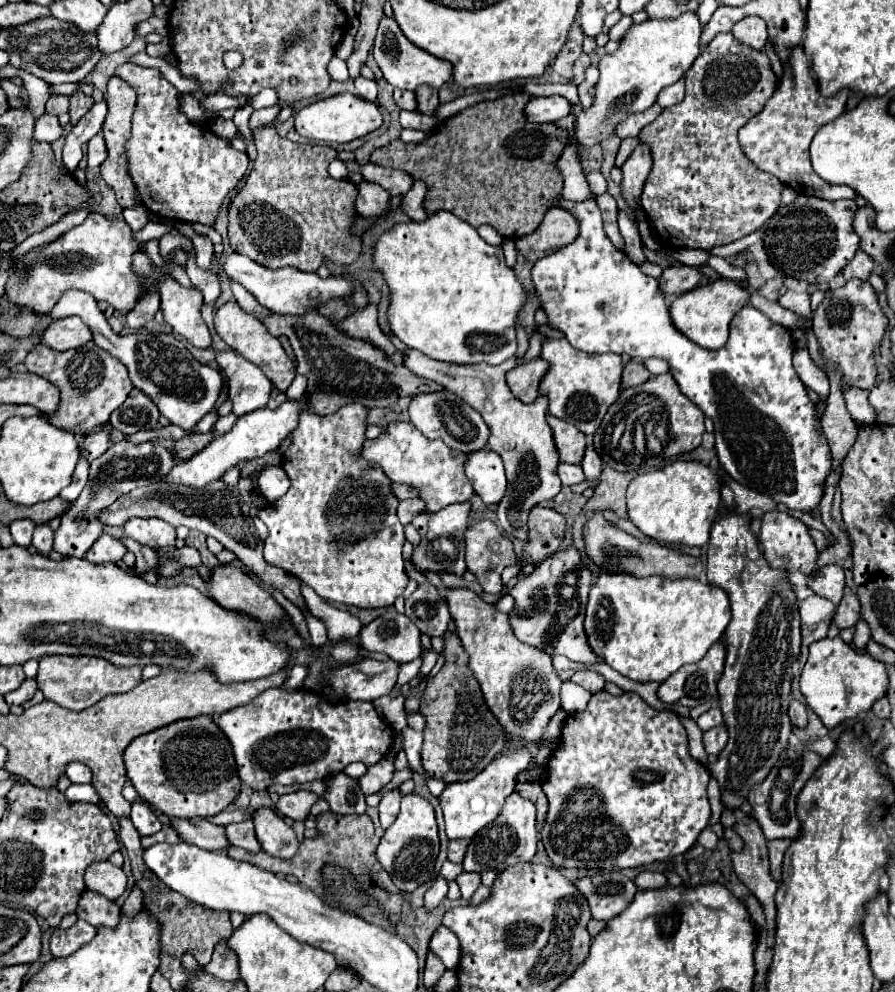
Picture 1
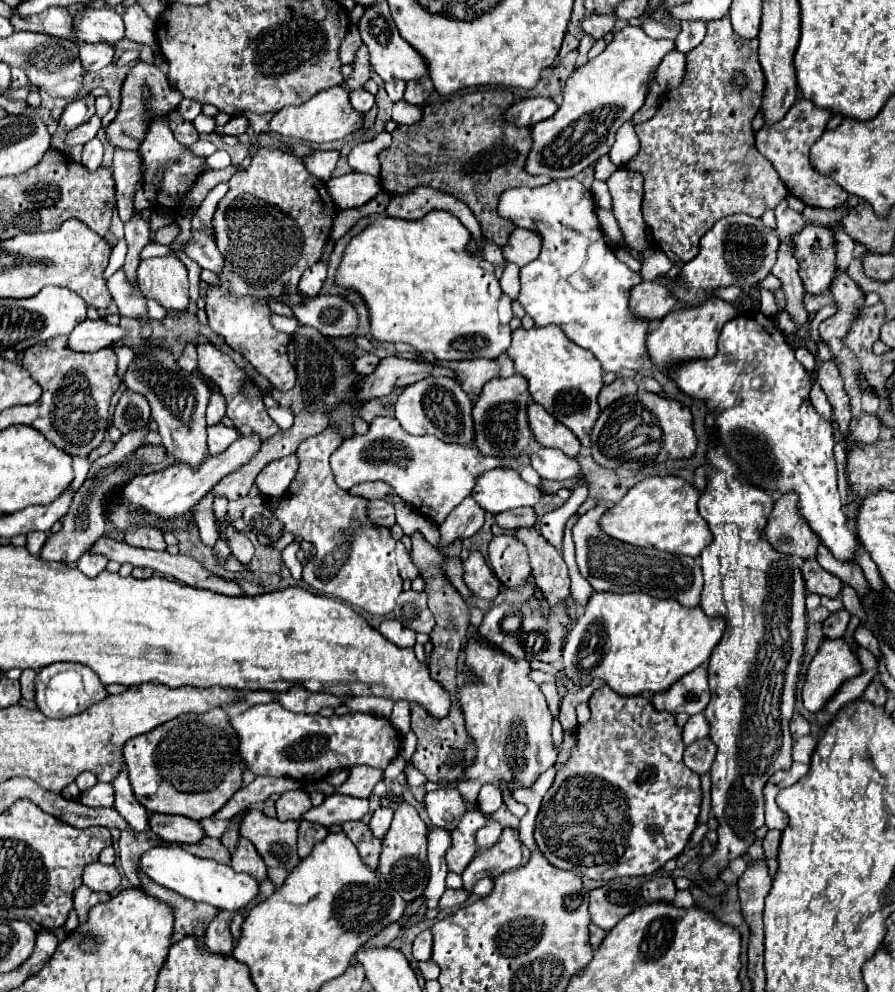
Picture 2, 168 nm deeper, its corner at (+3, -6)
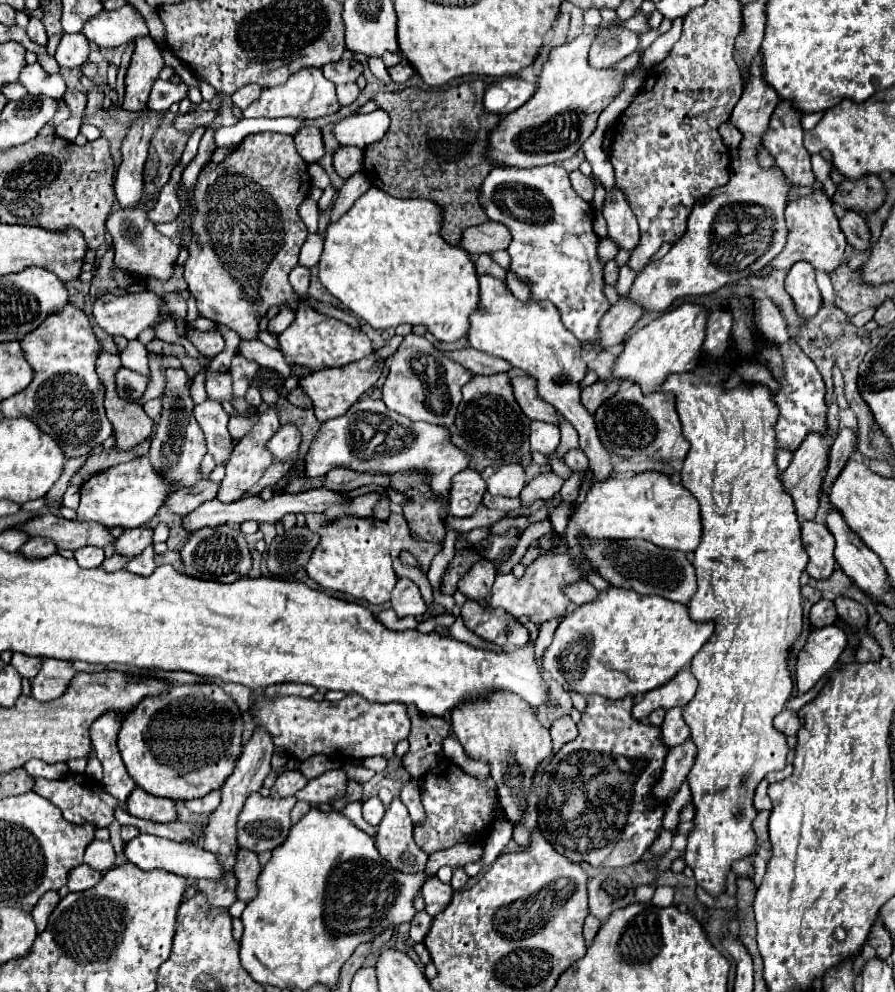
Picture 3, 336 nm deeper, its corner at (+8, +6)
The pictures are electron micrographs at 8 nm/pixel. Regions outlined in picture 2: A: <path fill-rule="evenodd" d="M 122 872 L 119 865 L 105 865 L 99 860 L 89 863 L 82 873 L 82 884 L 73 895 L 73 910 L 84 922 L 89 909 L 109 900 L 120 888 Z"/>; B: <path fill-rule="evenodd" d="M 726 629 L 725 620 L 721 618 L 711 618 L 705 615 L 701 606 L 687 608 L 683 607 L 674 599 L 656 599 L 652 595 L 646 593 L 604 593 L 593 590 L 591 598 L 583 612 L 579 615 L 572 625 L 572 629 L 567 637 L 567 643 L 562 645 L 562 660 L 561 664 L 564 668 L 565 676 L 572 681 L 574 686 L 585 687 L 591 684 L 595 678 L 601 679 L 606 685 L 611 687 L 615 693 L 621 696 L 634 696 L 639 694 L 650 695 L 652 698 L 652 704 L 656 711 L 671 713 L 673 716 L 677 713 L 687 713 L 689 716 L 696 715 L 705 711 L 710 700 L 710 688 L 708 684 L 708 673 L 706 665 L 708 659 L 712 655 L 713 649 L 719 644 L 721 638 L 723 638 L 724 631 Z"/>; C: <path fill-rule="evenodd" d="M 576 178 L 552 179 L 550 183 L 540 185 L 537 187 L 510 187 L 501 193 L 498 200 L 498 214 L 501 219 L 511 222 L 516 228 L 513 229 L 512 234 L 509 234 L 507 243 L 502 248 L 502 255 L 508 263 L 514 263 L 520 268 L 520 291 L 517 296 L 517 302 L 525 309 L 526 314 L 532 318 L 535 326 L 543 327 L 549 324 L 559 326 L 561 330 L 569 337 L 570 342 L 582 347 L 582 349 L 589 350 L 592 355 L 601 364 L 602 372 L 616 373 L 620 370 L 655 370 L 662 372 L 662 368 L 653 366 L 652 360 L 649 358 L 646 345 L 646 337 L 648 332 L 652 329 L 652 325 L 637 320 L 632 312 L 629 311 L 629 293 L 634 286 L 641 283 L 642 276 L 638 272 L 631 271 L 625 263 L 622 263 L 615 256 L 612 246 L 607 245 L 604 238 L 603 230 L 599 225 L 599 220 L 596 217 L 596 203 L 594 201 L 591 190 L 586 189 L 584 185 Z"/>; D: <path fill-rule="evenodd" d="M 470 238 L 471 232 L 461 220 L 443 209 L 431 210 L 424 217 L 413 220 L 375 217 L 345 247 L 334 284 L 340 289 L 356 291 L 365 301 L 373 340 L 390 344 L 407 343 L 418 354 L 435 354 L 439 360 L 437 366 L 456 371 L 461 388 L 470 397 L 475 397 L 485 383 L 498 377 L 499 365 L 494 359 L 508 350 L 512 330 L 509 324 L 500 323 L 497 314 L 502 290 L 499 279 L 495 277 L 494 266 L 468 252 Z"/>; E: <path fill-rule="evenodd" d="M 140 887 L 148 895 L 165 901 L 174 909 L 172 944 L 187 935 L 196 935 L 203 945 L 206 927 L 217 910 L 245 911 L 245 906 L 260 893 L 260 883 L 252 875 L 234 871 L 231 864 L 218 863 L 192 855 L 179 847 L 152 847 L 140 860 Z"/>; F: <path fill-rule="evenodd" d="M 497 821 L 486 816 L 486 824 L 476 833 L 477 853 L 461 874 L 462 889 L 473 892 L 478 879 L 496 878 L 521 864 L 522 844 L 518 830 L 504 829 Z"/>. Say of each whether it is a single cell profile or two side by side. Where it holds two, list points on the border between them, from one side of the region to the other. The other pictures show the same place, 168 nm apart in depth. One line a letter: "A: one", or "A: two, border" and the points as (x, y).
A: two, border (82, 884), (84, 883), (95, 891), (111, 894)
B: two, border (705, 665), (699, 665), (681, 676), (666, 690), (654, 693), (651, 697)
C: two, border (516, 228), (528, 228), (534, 230), (540, 236), (538, 255), (532, 261), (519, 267)
D: two, border (493, 360), (477, 357), (439, 361)
E: two, border (139, 870), (153, 881), (175, 890), (183, 897), (202, 901), (218, 909)
F: two, border (502, 830), (500, 837), (492, 846), (484, 850), (478, 850)

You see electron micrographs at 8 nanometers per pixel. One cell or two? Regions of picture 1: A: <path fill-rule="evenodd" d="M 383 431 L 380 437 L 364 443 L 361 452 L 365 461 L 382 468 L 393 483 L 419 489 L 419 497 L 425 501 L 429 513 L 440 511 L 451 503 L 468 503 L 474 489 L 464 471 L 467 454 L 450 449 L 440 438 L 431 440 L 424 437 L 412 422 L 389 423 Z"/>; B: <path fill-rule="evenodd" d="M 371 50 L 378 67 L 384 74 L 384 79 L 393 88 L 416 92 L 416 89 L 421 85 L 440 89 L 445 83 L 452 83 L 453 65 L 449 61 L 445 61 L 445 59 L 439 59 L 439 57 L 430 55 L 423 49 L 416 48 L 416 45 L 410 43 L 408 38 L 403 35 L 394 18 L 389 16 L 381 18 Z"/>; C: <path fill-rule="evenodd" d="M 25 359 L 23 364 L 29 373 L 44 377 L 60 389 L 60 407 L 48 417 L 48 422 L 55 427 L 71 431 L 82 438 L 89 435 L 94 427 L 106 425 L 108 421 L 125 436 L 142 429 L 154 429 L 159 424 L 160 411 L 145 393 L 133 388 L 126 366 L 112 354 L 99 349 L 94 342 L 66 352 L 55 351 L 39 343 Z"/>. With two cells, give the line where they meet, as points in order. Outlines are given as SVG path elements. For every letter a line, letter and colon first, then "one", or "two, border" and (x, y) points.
A: one
B: one
C: two, border (133, 388), (111, 413), (108, 418), (109, 420)

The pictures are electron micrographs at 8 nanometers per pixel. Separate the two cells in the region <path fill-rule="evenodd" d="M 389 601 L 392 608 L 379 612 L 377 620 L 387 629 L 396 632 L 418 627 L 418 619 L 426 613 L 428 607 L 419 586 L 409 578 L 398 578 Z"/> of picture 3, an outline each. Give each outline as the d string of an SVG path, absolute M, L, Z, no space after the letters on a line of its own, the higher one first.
M398 578L389 601L392 610L401 617L414 616L420 619L428 607L422 598L419 586L409 578Z
M390 609L382 610L377 615L377 620L391 631L407 631L418 627L419 620L414 616L401 617Z

